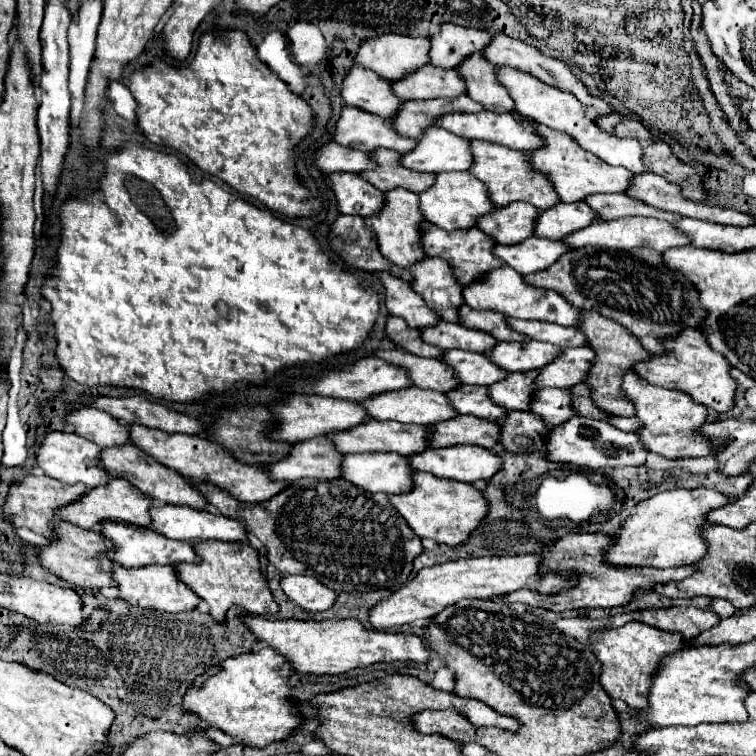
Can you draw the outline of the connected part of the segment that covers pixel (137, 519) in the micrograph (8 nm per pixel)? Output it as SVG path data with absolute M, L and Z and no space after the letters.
M109 478L105 486L95 486L91 490L87 490L79 500L75 500L73 504L67 504L63 508L57 510L59 518L65 522L71 522L75 526L81 528L93 528L99 522L105 520L115 520L115 522L127 522L127 524L135 524L135 526L149 526L149 516L147 516L147 508L149 508L151 500L141 494L135 486L131 486L127 480L123 478Z

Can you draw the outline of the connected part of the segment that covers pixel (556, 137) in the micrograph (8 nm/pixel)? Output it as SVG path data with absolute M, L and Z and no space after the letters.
M517 110L511 112L513 118L517 122L525 122L525 124L535 124L535 132L539 134L539 138L543 140L543 146L541 148L535 148L535 150L527 150L525 156L531 164L531 168L537 172L537 174L543 174L555 188L555 192L559 194L561 202L579 202L583 200L583 196L589 196L589 194L599 194L599 192L625 192L627 186L629 186L629 180L631 180L631 172L627 172L625 168L621 166L609 166L607 162L599 160L597 156L593 156L591 152L585 152L583 148L579 148L567 134L563 132L555 132L539 122L533 122L531 118L527 116L521 116Z

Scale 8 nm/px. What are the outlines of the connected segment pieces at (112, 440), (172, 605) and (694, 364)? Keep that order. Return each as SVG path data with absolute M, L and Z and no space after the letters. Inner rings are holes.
M79 406L79 408L71 410L65 416L65 424L73 426L77 436L83 436L83 438L95 442L99 448L121 446L121 444L129 442L127 428L123 424L119 424L119 420L115 420L107 412L101 412L95 408Z
M113 562L113 580L117 582L117 598L131 606L153 608L161 612L183 612L199 604L199 596L191 592L183 582L177 580L171 566L143 566L143 568L123 568Z
M685 328L673 336L661 340L663 354L653 354L649 360L637 362L637 376L653 386L683 390L693 400L705 404L715 412L727 412L735 404L735 380L729 374L727 360L713 352L703 340L703 334L695 328Z

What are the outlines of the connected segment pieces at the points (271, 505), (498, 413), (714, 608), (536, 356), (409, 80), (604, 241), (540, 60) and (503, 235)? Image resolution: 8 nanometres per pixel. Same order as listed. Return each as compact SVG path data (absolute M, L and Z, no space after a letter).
M303 478L289 484L271 500L257 502L257 504L239 502L225 490L211 484L193 482L193 486L205 496L211 508L217 508L227 518L243 520L247 532L255 534L263 542L263 546L267 548L269 562L279 572L313 576L335 592L371 592L381 588L397 590L399 586L405 584L415 556L423 552L421 540L417 538L415 532L411 532L407 522L389 504L387 494L367 492L343 478L335 478L335 480Z
M459 384L457 388L449 390L445 394L449 398L449 404L459 412L459 414L471 414L477 418L485 420L501 420L505 408L499 408L497 404L491 404L485 386L467 386Z
M715 598L715 600L711 600L711 612L715 612L719 618L725 618L725 616L729 616L729 614L733 614L735 612L735 606L733 604L729 604L727 600L719 600L719 598Z
M527 340L527 342L497 342L487 356L491 362L507 372L525 372L525 370L539 370L547 360L553 360L559 346Z
M425 64L401 80L391 82L391 88L401 100L427 100L427 98L455 98L465 94L463 80L455 70L435 68Z
M627 216L627 218L617 218L617 220L609 220L609 222L593 222L587 228L581 228L579 232L571 232L563 238L563 244L569 250L575 248L583 248L583 246L599 246L599 248L615 248L615 250L627 250L627 248L637 248L637 246L645 246L645 248L655 248L657 252L663 252L663 248L673 248L673 246L683 246L689 244L689 240L675 232L673 224L663 222L663 220L655 220L655 218L639 218L639 216Z
M495 34L495 36L491 38L491 42L483 48L483 56L485 56L485 60L489 60L489 62L495 64L495 66L501 66L501 64L503 64L503 66L511 66L511 68L521 70L521 72L527 72L527 74L531 74L531 76L535 76L535 78L539 78L539 80L551 84L551 86L563 88L563 90L575 94L583 104L591 104L591 106L595 106L595 108L599 110L599 114L609 114L609 112L613 112L613 110L611 110L603 100L589 96L587 88L585 88L585 86L583 86L583 84L581 84L581 82L571 74L569 66L567 66L563 60L549 58L549 56L541 54L537 48L533 48L533 46L521 42L521 40L509 38L509 36L505 36L505 34Z
M511 202L497 206L477 218L477 228L489 234L497 244L517 244L533 236L531 228L539 210L527 202Z

